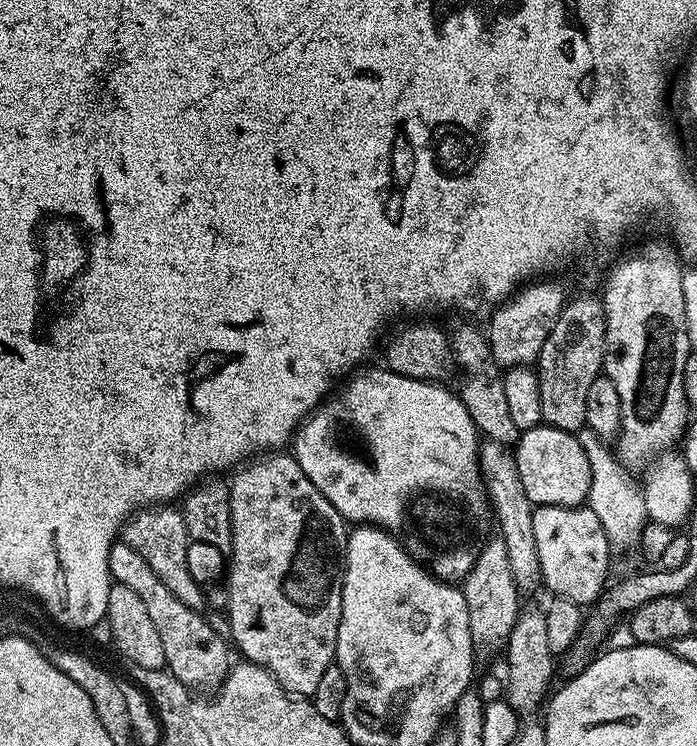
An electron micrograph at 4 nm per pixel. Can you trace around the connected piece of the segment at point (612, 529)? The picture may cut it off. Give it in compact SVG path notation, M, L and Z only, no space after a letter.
M582 427L576 433L579 445L586 450L587 462L590 464L591 484L588 491L587 507L593 510L606 533L609 547L635 547L640 540L641 532L646 523L644 511L645 496L641 485L616 462L608 450L609 445L594 434L592 428Z

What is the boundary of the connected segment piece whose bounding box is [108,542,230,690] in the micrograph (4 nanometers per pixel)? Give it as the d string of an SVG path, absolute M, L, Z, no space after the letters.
M123 542L113 544L108 569L115 583L130 587L146 602L146 610L158 630L158 638L162 638L162 654L167 671L190 690L219 688L230 667L230 659L228 660L230 644L225 637L224 641L208 625L206 617L200 616L204 614L186 606L186 602L180 602L170 590L163 588L162 578L158 578L158 574L150 570L146 558L142 558L142 554L138 554L138 550L134 550L128 544Z

